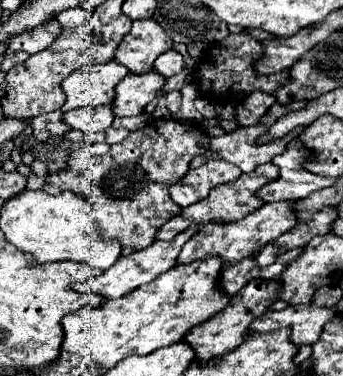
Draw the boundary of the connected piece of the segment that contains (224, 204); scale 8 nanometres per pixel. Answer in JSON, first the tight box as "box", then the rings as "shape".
{"box":[157,162,279,240],"shape":[[[267,162],[267,164],[261,164],[257,166],[257,170],[253,170],[251,174],[241,174],[235,182],[229,182],[225,186],[215,186],[215,190],[209,192],[207,198],[203,198],[201,202],[197,204],[191,204],[191,206],[185,206],[181,214],[177,214],[175,218],[171,218],[169,222],[165,222],[165,226],[161,226],[161,230],[157,232],[157,240],[171,240],[175,238],[179,232],[187,230],[193,222],[211,222],[211,220],[221,220],[221,222],[227,222],[227,220],[241,220],[245,214],[257,210],[263,202],[261,198],[257,196],[259,188],[273,182],[275,178],[279,176],[279,170],[273,162]]]}

